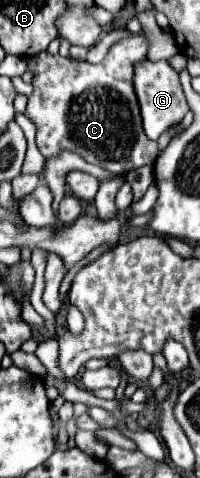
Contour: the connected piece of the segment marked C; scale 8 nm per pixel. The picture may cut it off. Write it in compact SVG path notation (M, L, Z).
M139 33L135 37L115 43L109 55L97 65L91 65L87 61L77 61L71 57L51 55L47 51L27 59L27 71L31 71L33 75L33 81L31 81L33 93L27 97L25 115L35 123L37 147L47 159L57 157L61 151L73 151L79 157L83 157L87 163L99 165L101 169L111 173L127 173L135 167L153 165L157 157L157 141L147 139L147 135L143 133L141 119L139 119L139 103L131 87L133 65L139 59L147 57L147 49L149 49L147 37Z

